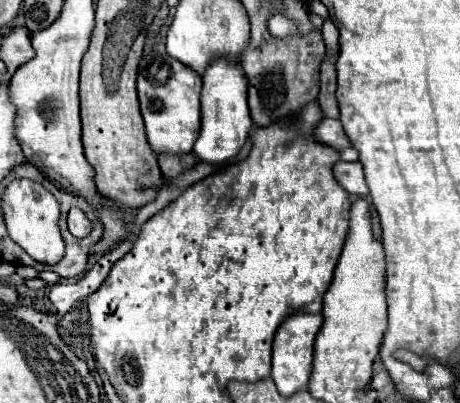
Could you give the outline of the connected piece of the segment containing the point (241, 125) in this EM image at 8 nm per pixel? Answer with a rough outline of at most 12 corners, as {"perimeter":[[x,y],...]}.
{"perimeter":[[236,60],[202,74],[194,154],[234,158],[252,130],[248,78]]}

